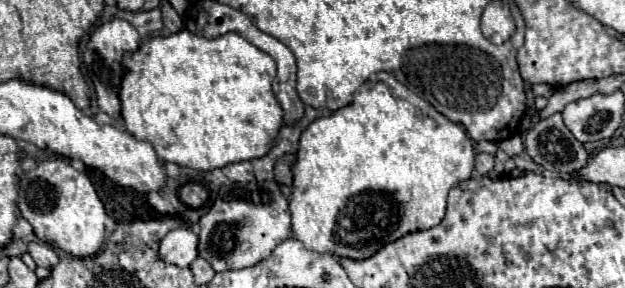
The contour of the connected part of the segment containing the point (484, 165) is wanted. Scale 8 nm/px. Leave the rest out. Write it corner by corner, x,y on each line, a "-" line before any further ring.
476,154
476,172
488,174
494,168
494,156
492,154

